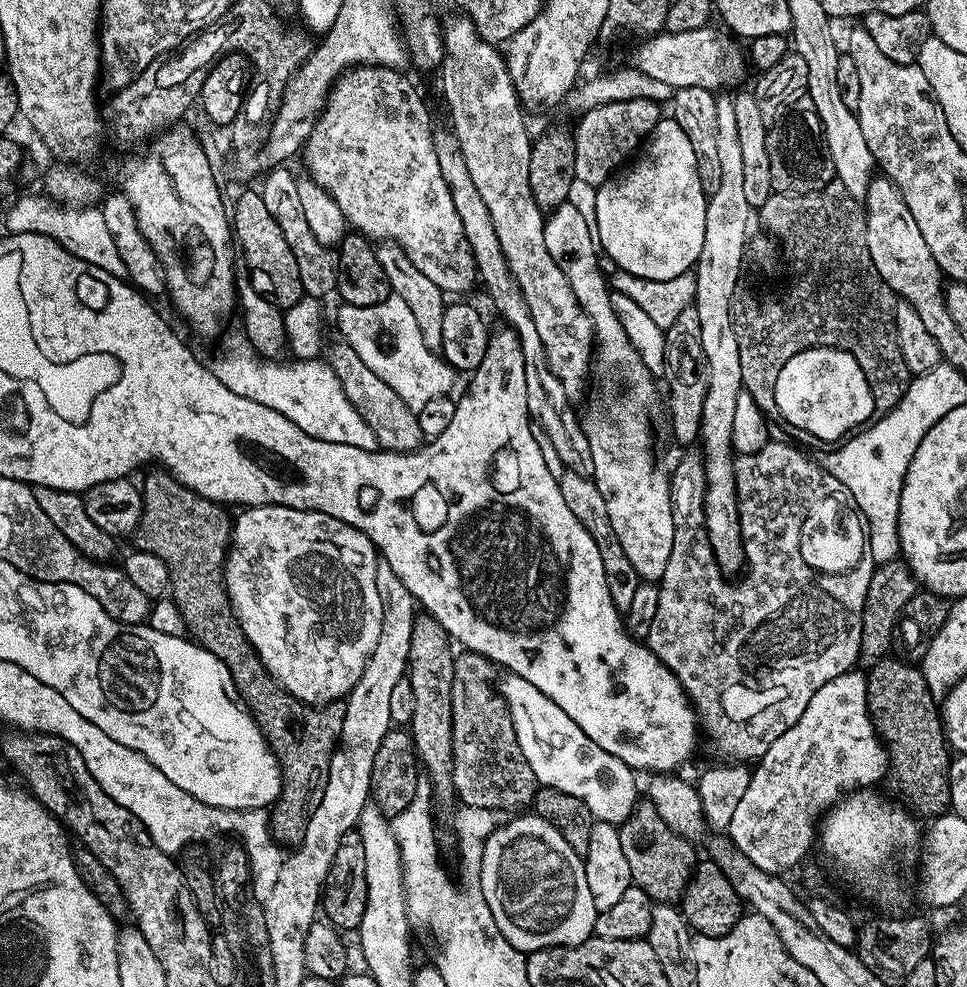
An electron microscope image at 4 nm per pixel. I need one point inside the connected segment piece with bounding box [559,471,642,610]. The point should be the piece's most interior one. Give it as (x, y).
(582, 495)

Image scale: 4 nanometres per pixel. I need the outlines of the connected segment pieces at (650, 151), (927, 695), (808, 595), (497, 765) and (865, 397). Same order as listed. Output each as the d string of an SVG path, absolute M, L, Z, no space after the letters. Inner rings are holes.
M661 122L635 159L596 188L594 235L603 255L605 252L620 272L642 279L672 279L696 267L702 238L706 238L707 205L690 138L675 122Z
M903 658L892 659L879 660L866 672L868 712L872 716L872 725L888 749L890 780L892 776L893 786L900 791L899 799L921 817L942 816L950 808L950 749L944 735L942 712L923 671Z
M770 442L766 446L752 450L749 456L737 455L734 460L736 470L736 500L740 504L740 533L744 536L744 558L746 571L737 584L727 584L725 573L720 571L712 553L708 531L704 525L704 461L699 455L684 456L676 464L672 476L670 472L670 491L672 493L672 513L674 514L674 550L670 550L670 562L666 562L666 574L659 580L658 610L646 625L646 643L653 654L668 667L683 686L688 699L696 709L699 727L708 735L708 740L721 752L736 762L756 762L761 756L802 718L802 710L810 706L810 698L834 678L853 671L857 667L862 646L862 614L866 602L866 590L876 563L870 554L870 530L868 519L858 510L854 494L834 478L834 474L824 471L804 452L799 452L792 444Z
M467 650L461 651L455 661L452 785L456 788L459 803L470 807L499 808L507 814L512 812L511 808L527 809L524 807L535 801L538 781L534 770L530 770L530 762L526 762L522 754L522 746L518 746L504 697L494 687L497 669L486 656Z
M823 347L803 349L784 363L778 372L779 393L786 394L786 400L781 399L778 404L781 418L829 444L841 441L875 415L863 373L853 360L843 359L841 364L836 364L841 357L841 352ZM828 356L832 356L832 364L828 364ZM821 359L824 364L820 364Z

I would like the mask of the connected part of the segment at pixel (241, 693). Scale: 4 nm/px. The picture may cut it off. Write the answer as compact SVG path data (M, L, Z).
M152 470L142 483L143 504L141 520L134 531L135 547L142 552L153 552L170 570L170 598L180 607L187 635L195 640L201 648L210 650L214 658L218 658L230 670L230 678L236 687L237 697L254 718L254 722L262 730L266 742L272 747L272 753L280 763L280 773L284 785L274 807L270 812L272 836L281 846L299 846L304 842L304 831L308 826L308 817L316 809L316 803L322 798L324 787L328 781L328 771L336 745L340 742L342 722L344 721L344 700L336 700L332 704L303 704L298 698L291 696L284 687L266 670L266 666L258 658L254 646L242 634L242 626L234 614L232 604L228 601L228 591L224 585L224 558L228 555L228 546L232 539L233 517L228 517L229 509L217 504L210 498L202 498L194 490L190 490L182 482L178 482L167 470Z

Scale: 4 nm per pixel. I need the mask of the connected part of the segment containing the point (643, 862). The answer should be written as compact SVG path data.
M650 802L637 803L636 811L627 816L619 825L619 830L633 885L661 904L683 901L684 892L692 880L692 869L698 863L698 855L692 849L693 841L689 837L679 836L670 826L666 826Z

